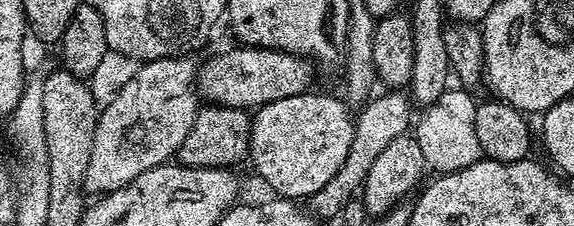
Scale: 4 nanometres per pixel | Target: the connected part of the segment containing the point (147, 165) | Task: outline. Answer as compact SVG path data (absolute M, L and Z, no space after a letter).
M184 55L140 64L136 68L139 70L116 91L115 98L107 106L102 106L92 131L93 156L87 162L83 181L88 194L96 192L95 194L102 195L111 192L112 189L125 187L133 179L137 179L137 175L156 169L159 165L168 164L178 154L179 147L193 127L195 116L201 108L196 86L195 89L191 86L191 80L194 77L196 80L197 77L195 59L194 56Z

